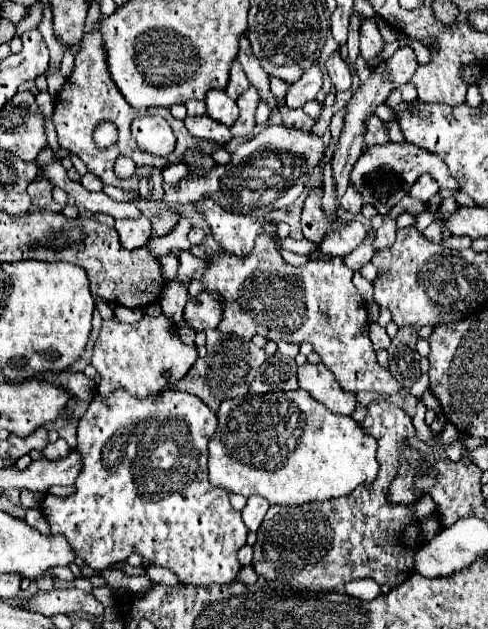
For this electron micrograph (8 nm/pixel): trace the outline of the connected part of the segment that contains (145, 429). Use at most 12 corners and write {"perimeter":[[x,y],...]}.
{"perimeter":[[95,396],[75,494],[41,502],[95,570],[133,552],[235,580],[197,396]]}

